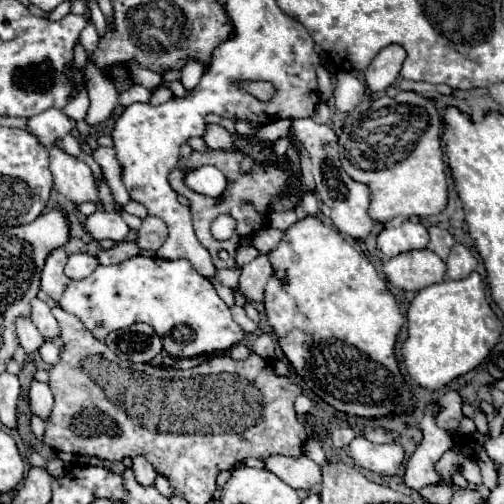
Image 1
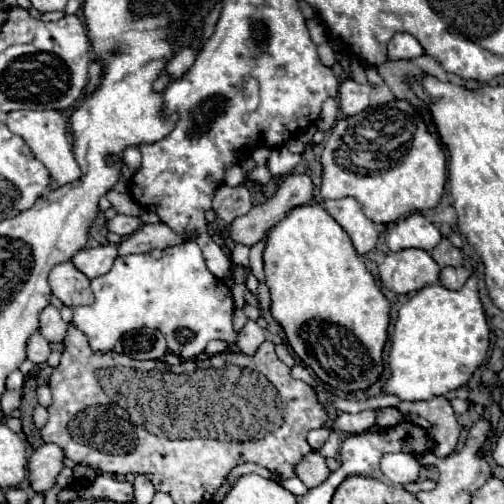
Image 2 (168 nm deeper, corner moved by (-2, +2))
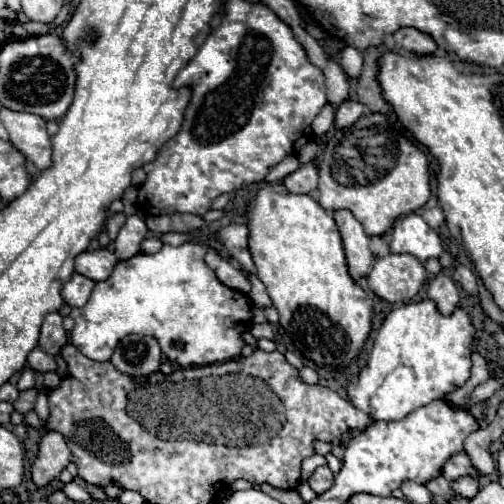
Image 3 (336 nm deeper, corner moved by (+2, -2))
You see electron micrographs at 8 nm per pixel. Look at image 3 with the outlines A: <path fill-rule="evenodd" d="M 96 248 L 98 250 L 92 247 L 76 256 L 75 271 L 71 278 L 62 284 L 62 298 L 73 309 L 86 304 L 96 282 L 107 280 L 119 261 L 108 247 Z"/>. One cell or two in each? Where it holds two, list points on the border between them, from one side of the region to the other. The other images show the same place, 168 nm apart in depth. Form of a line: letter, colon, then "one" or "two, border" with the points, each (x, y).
A: two, border (75, 271), (85, 275), (95, 282)

